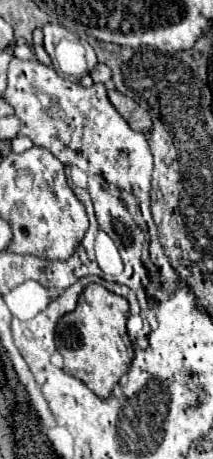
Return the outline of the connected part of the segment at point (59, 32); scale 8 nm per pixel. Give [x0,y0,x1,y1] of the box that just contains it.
[43,24,79,76]

